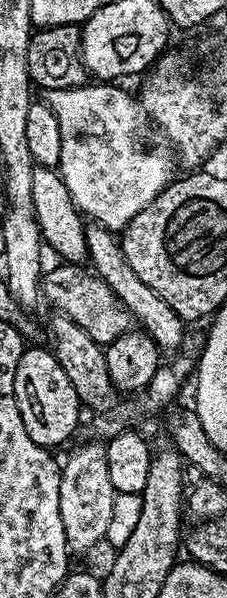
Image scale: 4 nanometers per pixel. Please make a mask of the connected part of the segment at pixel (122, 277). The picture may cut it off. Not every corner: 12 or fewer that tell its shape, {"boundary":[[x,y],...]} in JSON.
{"boundary":[[85,227],[91,271],[165,353],[186,321],[130,270],[117,233]]}

